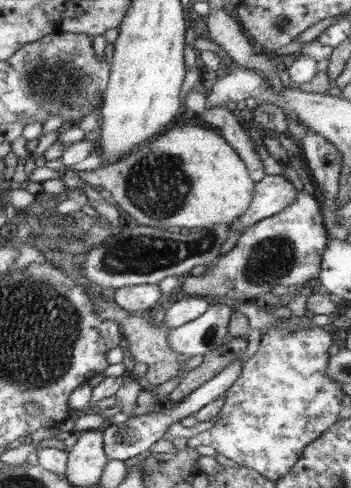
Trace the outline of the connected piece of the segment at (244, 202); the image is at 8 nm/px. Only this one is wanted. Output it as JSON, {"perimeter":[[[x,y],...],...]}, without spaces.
{"perimeter":[[[175,125],[171,128],[171,131],[167,131],[165,135],[160,135],[152,141],[147,141],[146,145],[139,145],[138,149],[134,151],[131,155],[127,155],[125,159],[119,159],[117,162],[106,162],[101,168],[94,169],[93,171],[82,171],[79,172],[79,179],[76,181],[83,181],[87,185],[92,185],[96,189],[100,189],[107,197],[125,213],[129,213],[135,221],[138,221],[141,225],[147,225],[157,228],[168,228],[168,227],[187,227],[191,231],[193,229],[219,226],[224,223],[233,223],[238,221],[240,217],[246,213],[248,208],[252,205],[252,199],[255,198],[256,183],[251,180],[249,173],[247,172],[247,167],[234,148],[229,146],[226,139],[223,139],[221,135],[213,133],[213,130],[203,129],[203,127],[197,125]]]}

